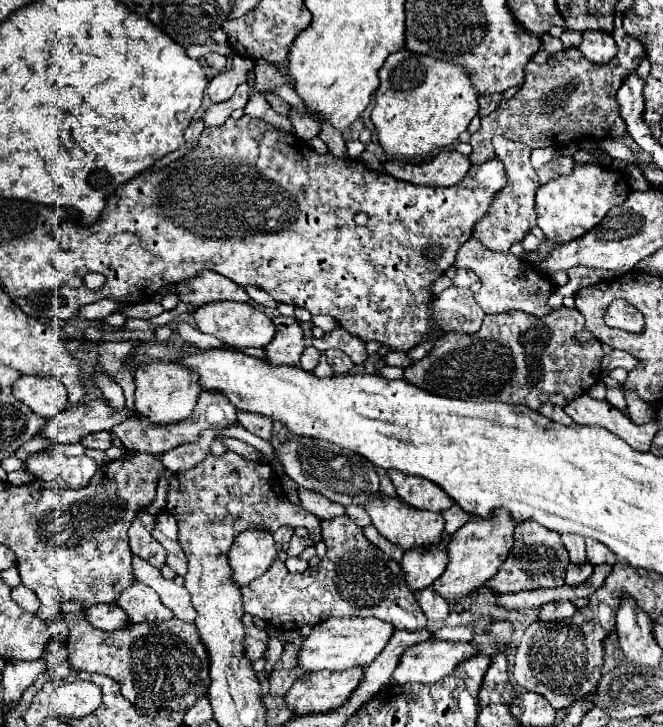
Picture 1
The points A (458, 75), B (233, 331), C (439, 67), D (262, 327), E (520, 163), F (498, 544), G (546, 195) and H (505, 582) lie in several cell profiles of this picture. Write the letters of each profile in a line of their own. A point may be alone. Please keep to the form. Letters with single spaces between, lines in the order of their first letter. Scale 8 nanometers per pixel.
A C
B D
E
F
G
H

